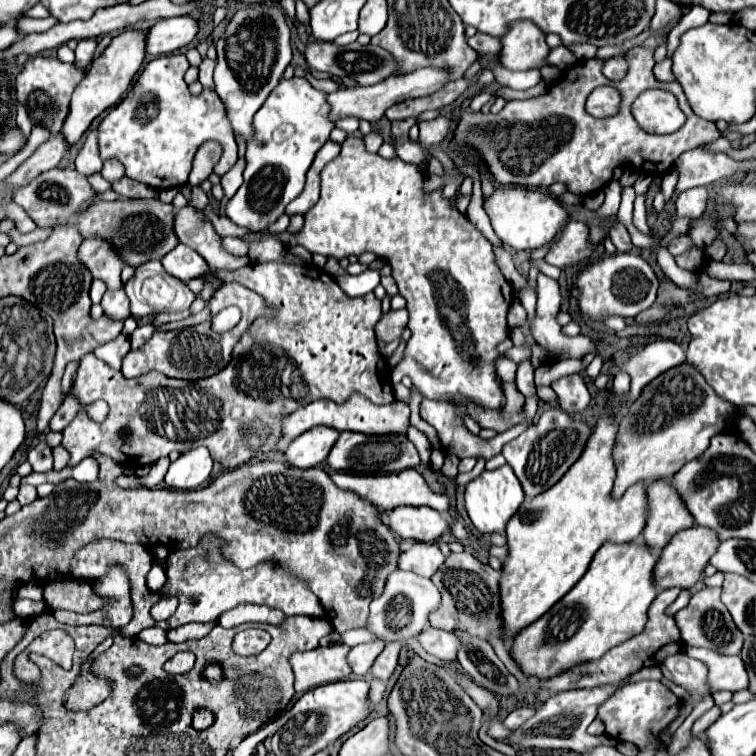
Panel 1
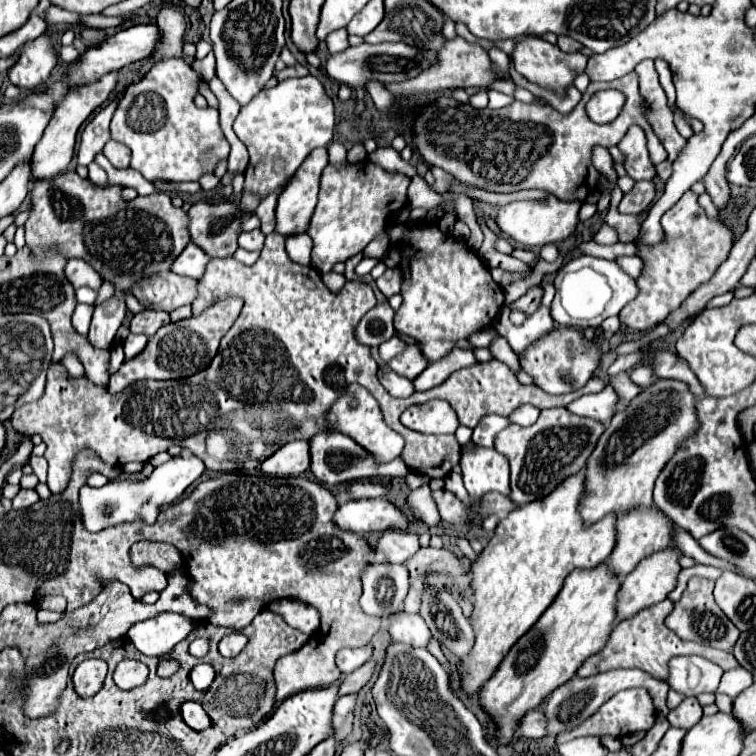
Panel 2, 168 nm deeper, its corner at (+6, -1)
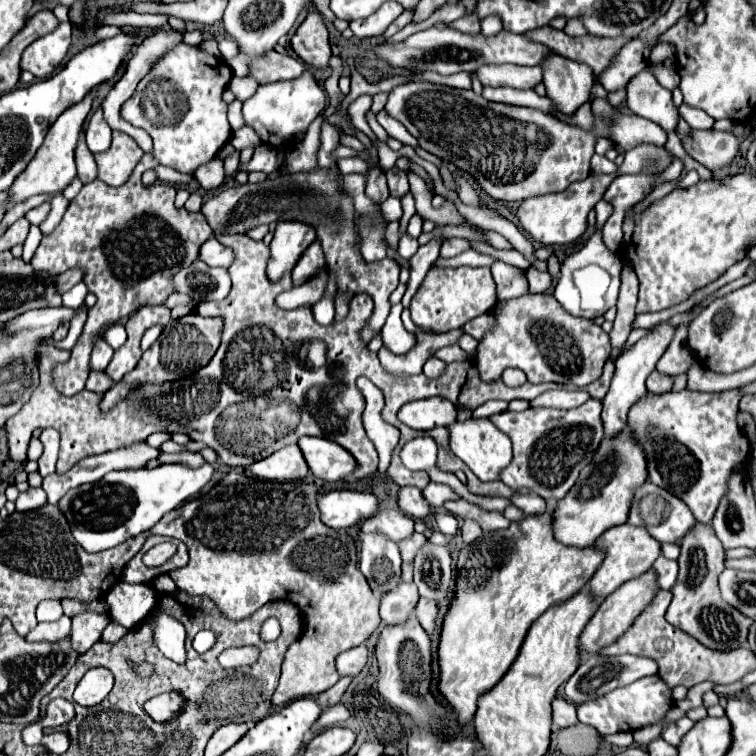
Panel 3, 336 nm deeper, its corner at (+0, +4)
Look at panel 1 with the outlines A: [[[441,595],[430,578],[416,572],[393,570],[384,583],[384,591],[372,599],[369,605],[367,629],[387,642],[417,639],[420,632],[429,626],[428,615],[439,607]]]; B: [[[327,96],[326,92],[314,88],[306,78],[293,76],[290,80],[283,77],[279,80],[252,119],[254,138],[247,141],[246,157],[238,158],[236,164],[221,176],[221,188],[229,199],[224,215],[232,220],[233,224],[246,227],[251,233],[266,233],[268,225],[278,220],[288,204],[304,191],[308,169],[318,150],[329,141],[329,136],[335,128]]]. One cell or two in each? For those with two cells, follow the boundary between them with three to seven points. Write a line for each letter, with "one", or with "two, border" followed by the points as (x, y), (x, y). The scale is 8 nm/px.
A: one
B: two, border (245, 158), (246, 163), (242, 172), (243, 181), (229, 199)

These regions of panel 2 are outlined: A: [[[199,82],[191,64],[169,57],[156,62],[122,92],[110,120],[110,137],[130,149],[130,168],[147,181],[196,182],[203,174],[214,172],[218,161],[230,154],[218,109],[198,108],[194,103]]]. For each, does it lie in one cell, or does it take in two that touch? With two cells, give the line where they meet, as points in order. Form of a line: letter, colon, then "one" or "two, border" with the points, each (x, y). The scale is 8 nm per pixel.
A: one

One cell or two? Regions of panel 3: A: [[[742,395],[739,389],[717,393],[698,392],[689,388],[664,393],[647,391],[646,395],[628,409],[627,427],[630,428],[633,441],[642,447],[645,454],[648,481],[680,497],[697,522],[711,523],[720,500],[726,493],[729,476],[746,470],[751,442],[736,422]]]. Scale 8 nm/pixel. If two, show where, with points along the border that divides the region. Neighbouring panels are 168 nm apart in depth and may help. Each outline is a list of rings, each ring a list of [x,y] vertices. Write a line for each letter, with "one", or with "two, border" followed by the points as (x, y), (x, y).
A: one

